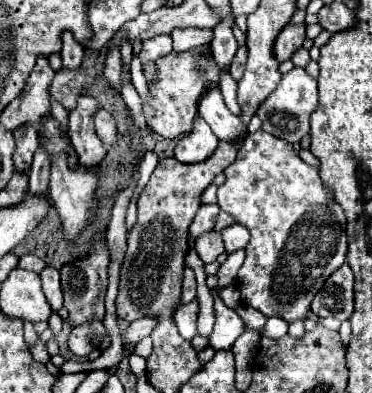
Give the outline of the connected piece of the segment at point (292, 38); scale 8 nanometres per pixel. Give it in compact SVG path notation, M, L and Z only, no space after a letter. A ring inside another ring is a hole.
M301 23L301 25L287 25L279 33L279 37L275 41L275 57L279 61L291 59L291 55L303 45L303 41L305 41L305 29L307 29L305 23Z

